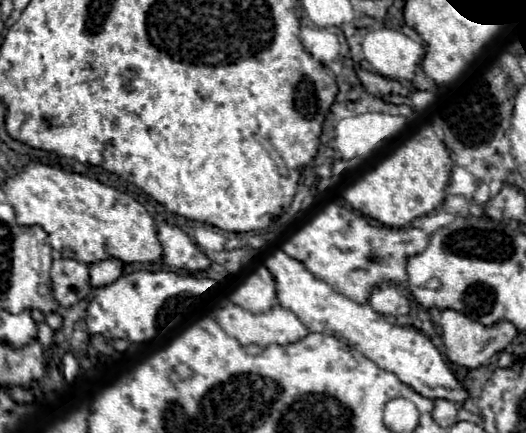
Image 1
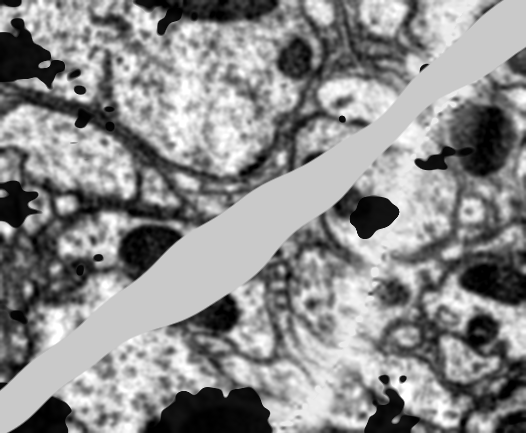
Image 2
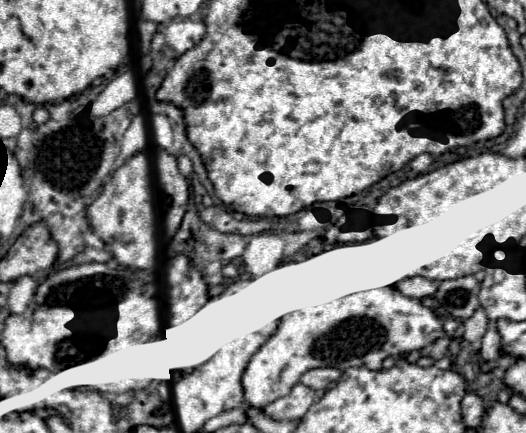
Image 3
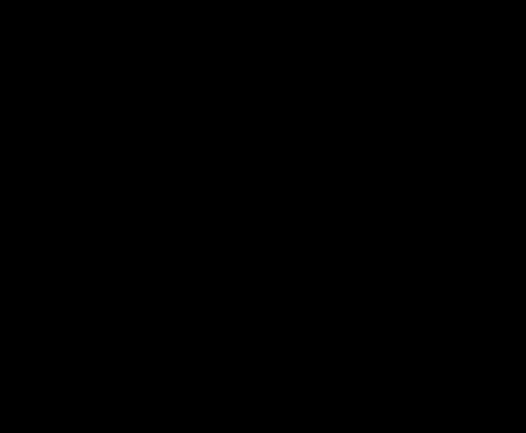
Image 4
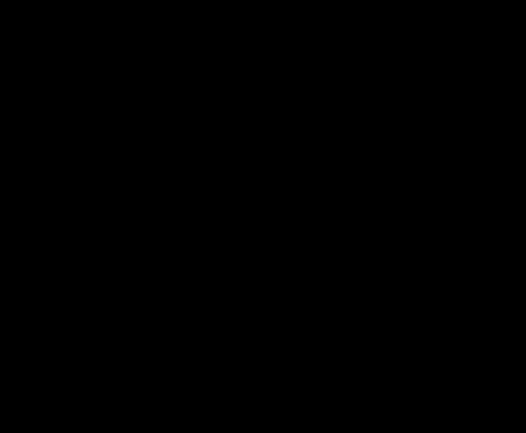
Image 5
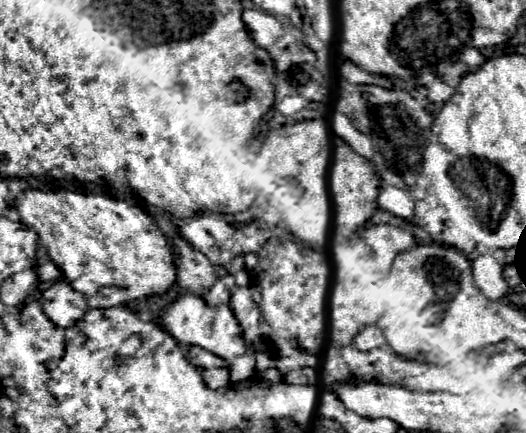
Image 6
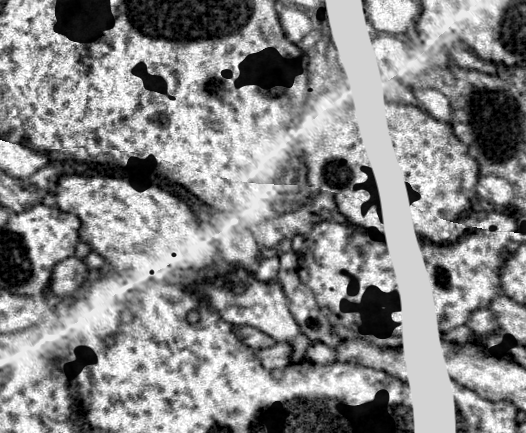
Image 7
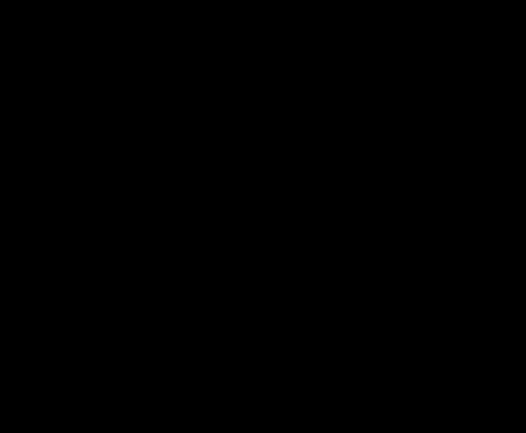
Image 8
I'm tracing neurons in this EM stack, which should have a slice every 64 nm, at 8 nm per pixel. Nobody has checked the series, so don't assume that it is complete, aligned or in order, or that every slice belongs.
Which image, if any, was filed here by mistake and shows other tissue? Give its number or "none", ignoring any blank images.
none

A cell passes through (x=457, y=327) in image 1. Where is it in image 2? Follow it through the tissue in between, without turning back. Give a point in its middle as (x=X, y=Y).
(x=462, y=365)

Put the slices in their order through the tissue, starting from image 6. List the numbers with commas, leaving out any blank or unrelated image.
6, 7, 2, 1, 3

